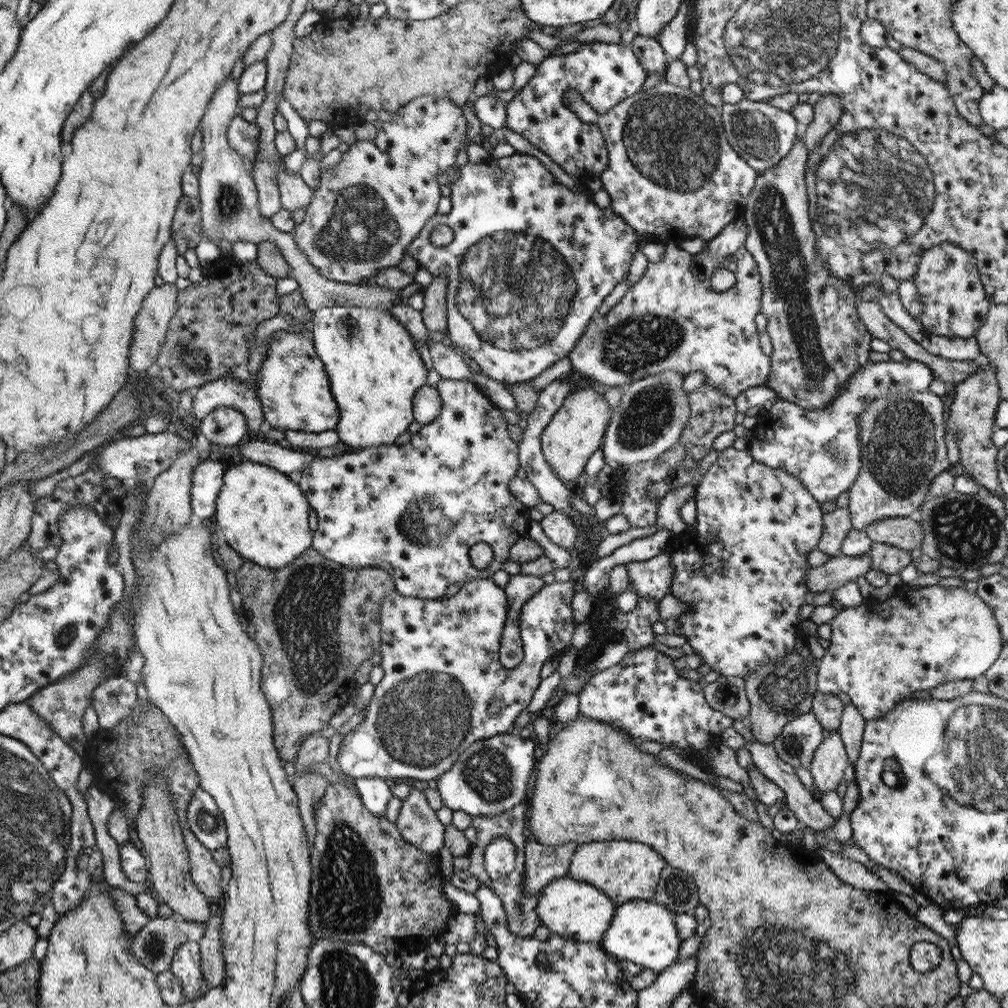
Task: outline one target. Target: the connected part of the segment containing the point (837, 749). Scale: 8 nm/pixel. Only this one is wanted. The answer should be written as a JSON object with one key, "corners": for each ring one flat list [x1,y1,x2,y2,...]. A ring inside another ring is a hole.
{"corners":[[837,731,826,733,808,768,814,779,814,793,821,796,823,791,836,790,838,784,845,780,847,763,847,752,840,735]]}

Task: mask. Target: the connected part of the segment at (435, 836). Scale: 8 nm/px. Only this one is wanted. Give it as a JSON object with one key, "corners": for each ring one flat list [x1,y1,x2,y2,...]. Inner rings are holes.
{"corners":[[412,788,403,800,396,825,404,841,420,851,434,855,445,846,445,826,420,790]]}

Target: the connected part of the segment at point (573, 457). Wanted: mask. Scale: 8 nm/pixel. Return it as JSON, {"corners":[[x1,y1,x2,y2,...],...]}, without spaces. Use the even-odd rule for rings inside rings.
{"corners":[[576,390,564,400,563,406,543,429,542,451,555,475,565,484,578,485,584,478,585,466,591,454,602,447,604,428,610,422,610,405,604,396,592,390]]}

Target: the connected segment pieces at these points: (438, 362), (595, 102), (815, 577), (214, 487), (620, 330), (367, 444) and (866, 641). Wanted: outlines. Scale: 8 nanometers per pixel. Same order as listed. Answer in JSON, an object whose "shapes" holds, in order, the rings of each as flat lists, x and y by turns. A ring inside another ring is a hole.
{"shapes":[[[435,342,428,347,430,349,430,356,434,362,433,369,438,372,443,380,472,383,474,371,448,344]],[[586,42,577,51,552,55,537,65,530,82,518,90,506,105,506,126,529,140,548,155,564,172,578,176,585,185,592,174,601,174,609,167,608,149,600,127,583,123,576,113,564,105,566,90,576,90,599,114,605,114,624,98,642,90,646,68,631,45,620,42]],[[871,554,851,557,834,556,826,564,811,567,807,572,807,589,810,593,834,591,847,582,856,581,871,569]],[[205,458,194,467,192,481,191,508,194,510,194,519,200,521,212,518,216,512,216,498,219,498,222,487,224,466,214,462,214,458]],[[671,242,670,244,664,244,665,251,667,254,663,256,660,262,650,262,647,265,645,273,642,275,642,279,635,283,628,289,624,297,608,312,604,317,600,317,599,313,596,318,592,319,589,323,587,330,584,331,584,336,581,336,580,342,576,344,576,347,570,351,567,355,569,358,571,370,578,372,580,376,588,378,594,382,611,386,611,387,624,387,642,380,648,376,654,376,656,374,664,373,668,370,678,371,678,374,687,376,693,374,695,371,702,371,705,375,704,384,712,386,712,388,718,388,722,392,726,392,730,398,736,398,740,392,748,391,748,388,756,388,756,386,762,386,767,384,767,380,772,372,771,358,766,356,760,348,759,332,756,326,755,316,762,312,762,294,763,294,763,283,762,274,758,269,758,262,752,253,742,245,736,252,737,257,737,271,735,272,736,283,734,286,727,291,717,292,710,288,706,282,702,282,695,276,694,268,691,263,692,254,684,251,678,244]],[[325,306,315,311,312,322,315,350,327,368,332,394,340,409,339,426,334,430,338,433,339,442,357,450,394,444,394,440,414,422,412,398,426,385,426,368,422,368,424,364,414,348,411,334,388,308]],[[902,583,890,599,887,599,884,602,867,600,858,606,841,608,839,613,829,622,829,624,832,629,832,637,824,657,818,660,817,690,824,694,834,695,845,692,850,696,851,702,866,721,884,718,884,716,891,712,899,702,911,698,911,694,914,694,916,690,931,690,931,688,936,688,937,686,948,682,973,680,983,676,995,663,995,660,1000,656,1001,650,1003,649,1003,638,1001,637,999,624,994,616,993,610,988,606,988,603,985,603,976,594,976,591,968,591,964,586,944,587,937,584,933,586,912,587]]]}

